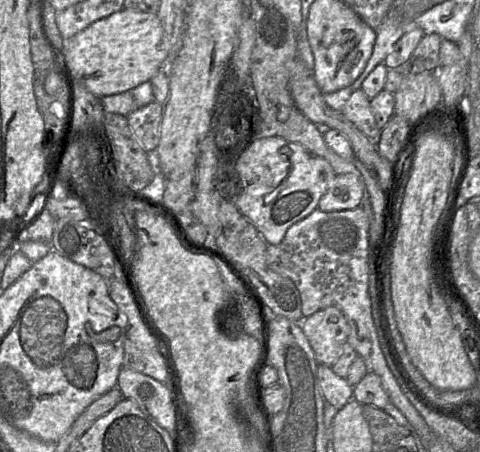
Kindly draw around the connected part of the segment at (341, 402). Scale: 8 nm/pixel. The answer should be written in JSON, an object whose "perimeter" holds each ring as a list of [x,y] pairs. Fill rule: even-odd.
{"perimeter":[[[319,364],[317,376],[322,395],[326,402],[341,409],[353,398],[353,387],[345,378],[337,376],[331,367]]]}

